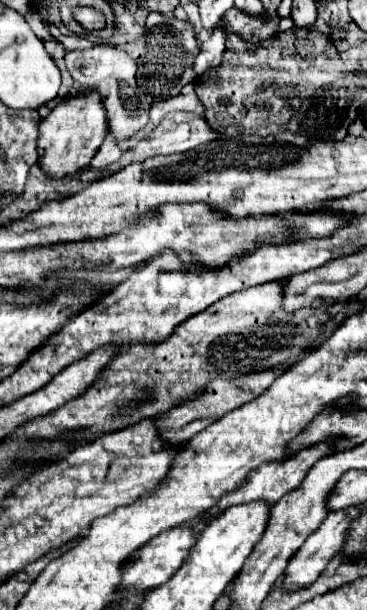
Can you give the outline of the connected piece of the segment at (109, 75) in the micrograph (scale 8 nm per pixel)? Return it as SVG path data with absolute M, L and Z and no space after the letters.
M96 45L86 51L66 51L66 65L80 93L96 91L102 97L102 105L106 109L108 119L108 133L116 141L130 139L136 131L140 131L148 123L150 103L148 97L136 85L136 61L128 53L112 45Z

